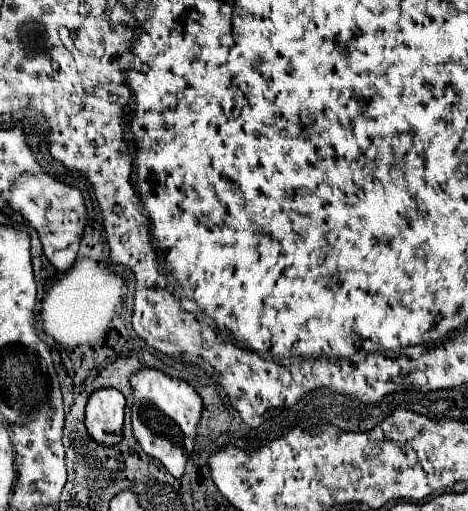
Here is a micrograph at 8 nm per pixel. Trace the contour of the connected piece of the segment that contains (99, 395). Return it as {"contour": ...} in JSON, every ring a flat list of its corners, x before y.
{"contour":[[103,388,95,390,89,396,85,426,91,438,105,446,117,446,123,438,123,414,125,414,125,398,119,390]]}

